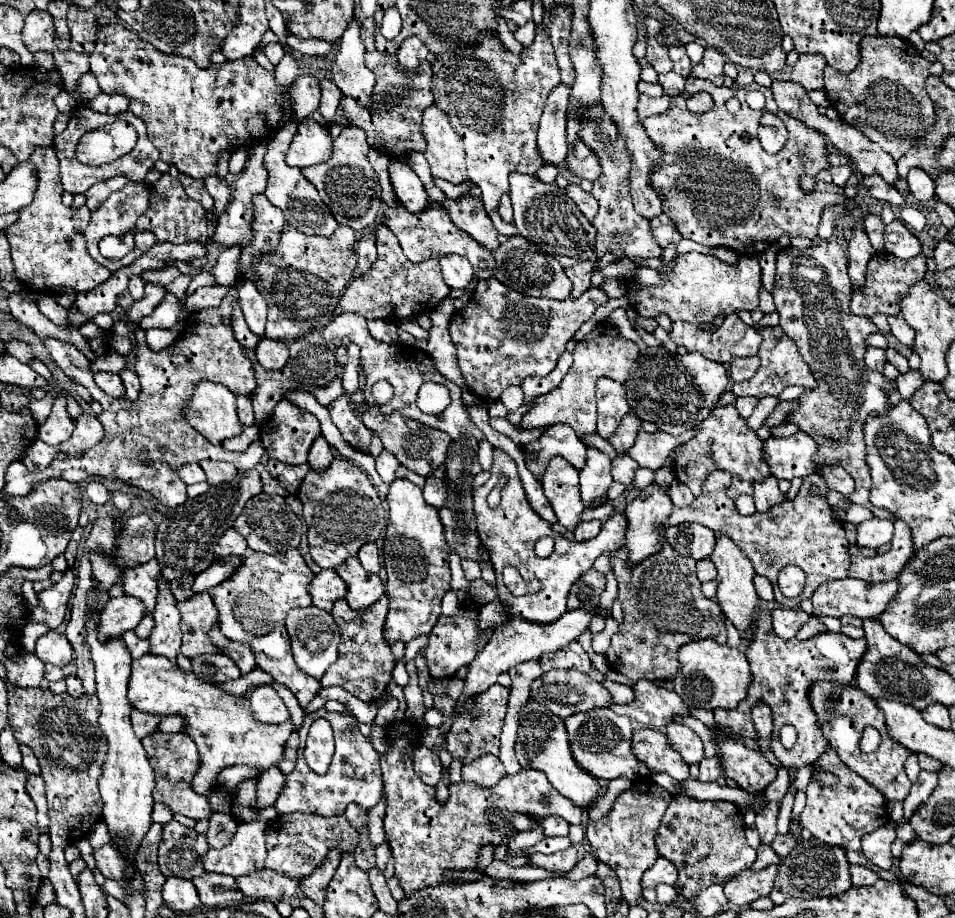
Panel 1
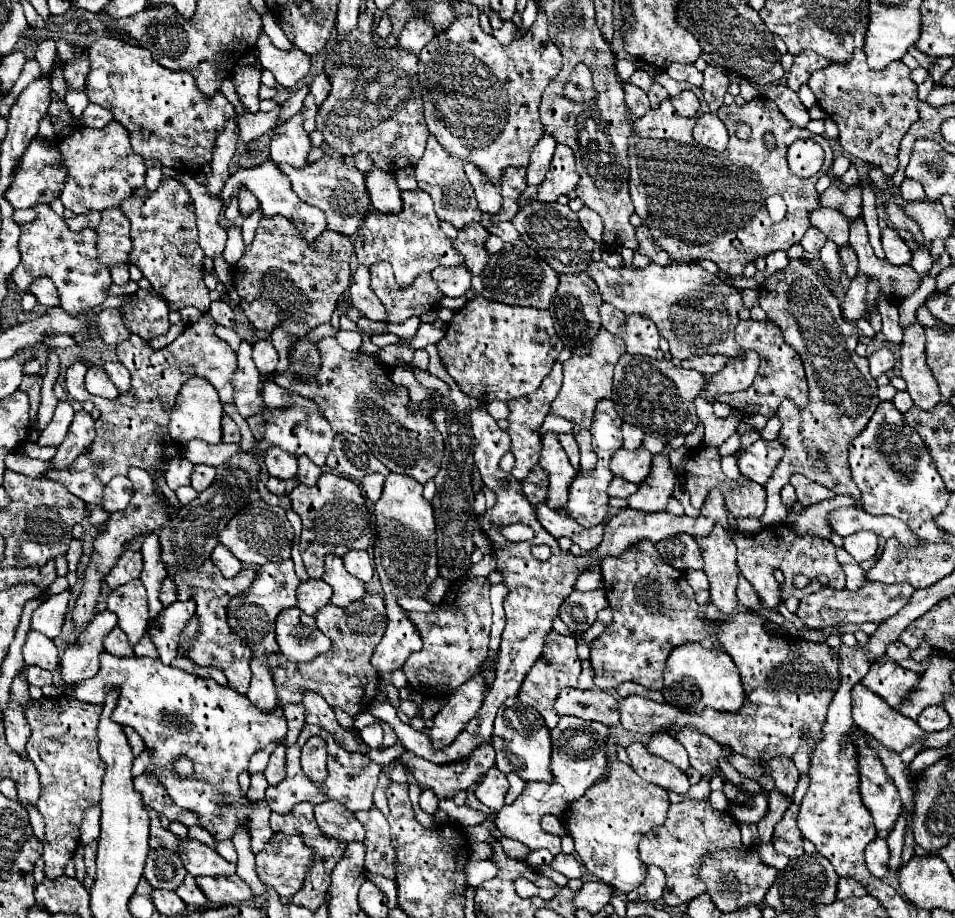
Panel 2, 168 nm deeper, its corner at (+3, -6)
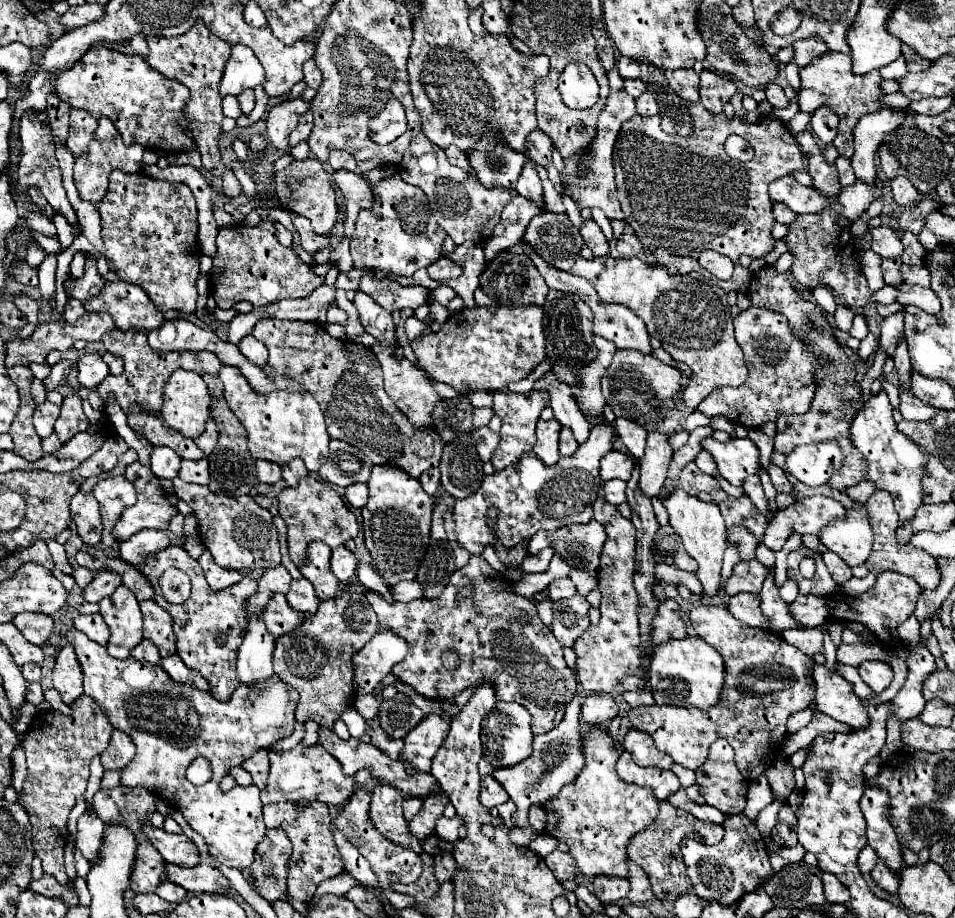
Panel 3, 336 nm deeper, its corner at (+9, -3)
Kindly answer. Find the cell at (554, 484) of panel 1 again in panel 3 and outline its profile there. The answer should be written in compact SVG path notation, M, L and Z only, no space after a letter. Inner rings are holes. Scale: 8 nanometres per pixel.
M551 419L551 421L537 421L537 443L533 447L533 453L545 463L545 465L553 465L559 459L559 451L557 451L557 443L559 443L559 431L561 431L561 423Z

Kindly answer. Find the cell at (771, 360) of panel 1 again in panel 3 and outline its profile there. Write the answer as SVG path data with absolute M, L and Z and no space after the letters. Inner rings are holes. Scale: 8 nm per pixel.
M749 307L735 317L735 339L743 349L749 369L747 381L739 387L719 387L697 407L703 415L723 415L733 425L759 429L769 421L777 421L781 415L807 413L815 395L817 363L813 351L799 341L789 329L787 319L781 313Z

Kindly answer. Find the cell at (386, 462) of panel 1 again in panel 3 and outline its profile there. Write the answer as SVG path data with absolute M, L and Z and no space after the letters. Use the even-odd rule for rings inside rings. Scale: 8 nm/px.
M357 483L357 485L351 485L345 489L345 499L349 503L351 509L361 509L367 505L367 497L369 497L369 491L367 491L367 485L365 483Z

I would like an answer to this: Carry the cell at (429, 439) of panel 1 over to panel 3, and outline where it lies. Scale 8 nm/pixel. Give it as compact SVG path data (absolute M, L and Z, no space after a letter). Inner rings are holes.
M261 319L253 329L253 337L269 349L267 369L263 367L267 375L291 377L317 399L331 439L347 441L375 465L397 465L411 477L419 477L429 467L439 467L441 437L435 431L419 431L403 419L403 413L383 391L381 367L369 347L333 339L323 325L305 321Z

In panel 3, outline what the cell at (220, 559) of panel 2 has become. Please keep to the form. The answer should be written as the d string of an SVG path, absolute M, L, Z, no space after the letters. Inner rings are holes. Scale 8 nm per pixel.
M203 553L197 561L199 561L199 565L201 565L201 569L203 569L205 577L207 577L207 583L209 583L209 587L213 591L223 591L223 589L227 589L227 587L231 587L231 585L241 581L241 573L239 571L231 571L231 569L219 567L211 559L211 555L207 555L207 553Z

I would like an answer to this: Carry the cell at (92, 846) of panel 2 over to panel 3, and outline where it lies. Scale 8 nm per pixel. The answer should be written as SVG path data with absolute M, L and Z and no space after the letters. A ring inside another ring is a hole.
M83 813L79 817L75 845L85 855L85 859L93 861L99 855L99 845L101 845L103 829L105 829L105 825L103 825L103 821L99 817L89 815L89 813Z

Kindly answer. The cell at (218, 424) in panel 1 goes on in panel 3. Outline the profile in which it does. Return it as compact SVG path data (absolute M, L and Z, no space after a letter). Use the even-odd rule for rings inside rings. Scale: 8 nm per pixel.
M173 371L163 387L163 419L165 425L185 437L199 437L209 419L211 395L195 371Z

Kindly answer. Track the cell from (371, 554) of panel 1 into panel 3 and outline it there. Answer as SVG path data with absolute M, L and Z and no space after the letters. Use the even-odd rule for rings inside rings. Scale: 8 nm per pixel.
M345 547L333 549L333 553L331 553L331 571L341 583L347 583L355 575L355 569L357 569L357 559L351 551L347 551Z

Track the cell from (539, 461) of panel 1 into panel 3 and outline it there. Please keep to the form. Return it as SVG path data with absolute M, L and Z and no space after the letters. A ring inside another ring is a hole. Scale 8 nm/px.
M563 427L563 429L561 429L561 441L559 441L559 455L561 455L561 457L569 457L569 455L573 455L575 451L577 451L577 441L575 441L575 437L571 435L571 429Z

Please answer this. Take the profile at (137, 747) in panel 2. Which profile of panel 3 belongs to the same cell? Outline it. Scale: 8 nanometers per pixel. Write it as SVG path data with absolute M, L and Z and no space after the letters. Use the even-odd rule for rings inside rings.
M113 731L111 743L107 751L101 753L103 767L109 771L121 771L127 767L127 763L135 757L135 745L129 735L123 735L123 731Z

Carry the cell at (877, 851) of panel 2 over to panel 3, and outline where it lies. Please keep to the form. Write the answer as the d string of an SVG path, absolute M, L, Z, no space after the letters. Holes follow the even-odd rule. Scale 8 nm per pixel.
M867 845L867 847L859 853L859 861L857 861L859 871L861 871L863 875L867 875L867 873L871 873L871 869L875 867L875 863L877 863L877 855L875 855L875 851L871 851L871 847Z

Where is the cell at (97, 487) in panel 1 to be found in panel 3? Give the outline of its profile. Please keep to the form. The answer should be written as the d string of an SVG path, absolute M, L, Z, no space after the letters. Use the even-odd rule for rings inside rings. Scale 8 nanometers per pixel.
M91 491L77 493L71 499L71 519L77 525L77 533L83 543L97 545L101 539L101 515L97 499Z

